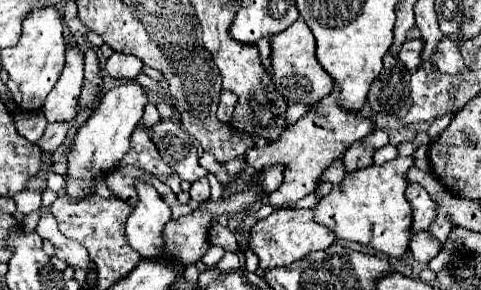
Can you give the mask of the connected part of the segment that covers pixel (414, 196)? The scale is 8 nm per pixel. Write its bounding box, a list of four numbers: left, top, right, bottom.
[405,183,437,233]

